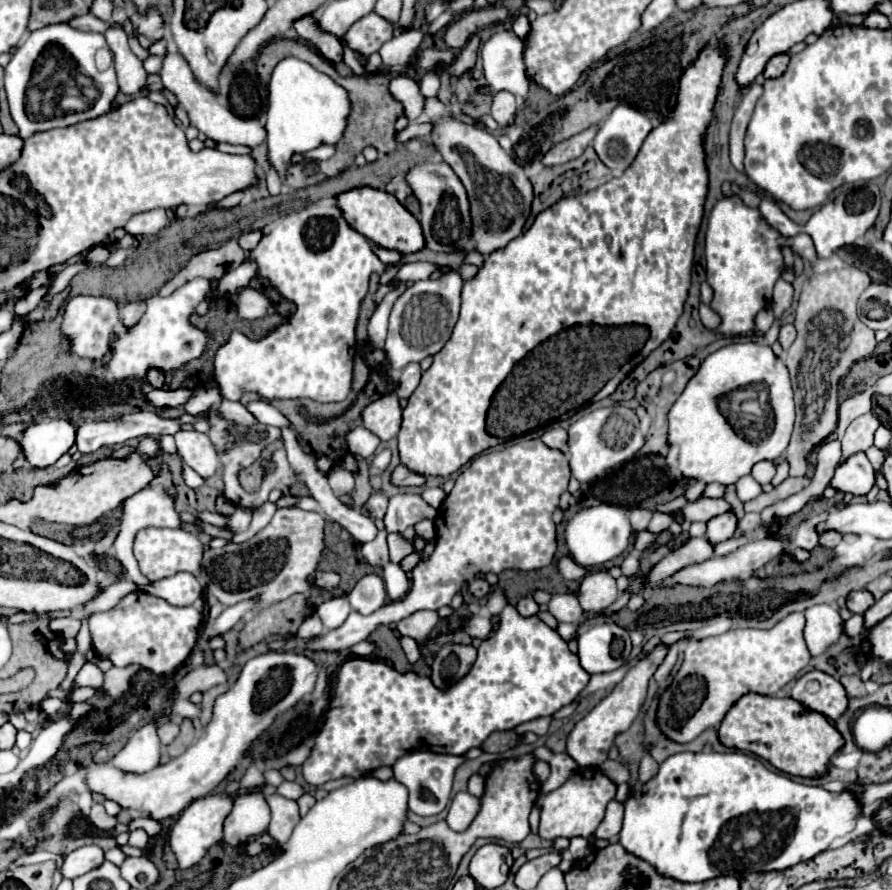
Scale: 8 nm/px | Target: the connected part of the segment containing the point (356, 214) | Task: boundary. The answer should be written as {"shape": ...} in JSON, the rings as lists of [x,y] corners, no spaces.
{"shape":[[[370,186],[362,188],[352,188],[348,192],[342,192],[336,196],[336,202],[340,206],[340,212],[344,214],[344,220],[354,228],[358,234],[366,236],[374,244],[396,250],[402,254],[412,254],[424,248],[424,236],[418,220],[388,192],[376,190]]]}

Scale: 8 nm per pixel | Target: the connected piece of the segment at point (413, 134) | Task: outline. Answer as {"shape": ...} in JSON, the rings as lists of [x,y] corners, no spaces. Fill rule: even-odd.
{"shape":[[[429,122],[422,124],[409,124],[404,130],[396,133],[396,141],[405,143],[413,139],[425,139],[431,135],[433,125]]]}

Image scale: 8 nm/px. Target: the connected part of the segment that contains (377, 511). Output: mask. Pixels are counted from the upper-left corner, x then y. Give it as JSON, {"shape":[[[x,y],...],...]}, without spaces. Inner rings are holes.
{"shape":[[[372,494],[366,502],[366,508],[368,508],[368,514],[372,518],[384,518],[386,514],[386,506],[388,506],[388,496],[384,494]]]}

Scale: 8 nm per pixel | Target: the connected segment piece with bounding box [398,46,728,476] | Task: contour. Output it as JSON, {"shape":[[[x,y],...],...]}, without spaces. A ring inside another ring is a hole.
{"shape":[[[704,46],[680,76],[672,114],[648,134],[636,162],[628,166],[622,178],[612,178],[586,194],[562,198],[540,212],[528,232],[514,238],[506,248],[492,252],[480,272],[464,282],[462,308],[454,332],[444,344],[444,350],[434,354],[432,366],[422,374],[418,388],[402,412],[398,454],[408,470],[424,476],[450,476],[476,454],[500,444],[498,438],[486,432],[486,410],[496,388],[512,372],[516,362],[560,330],[576,324],[642,324],[650,330],[646,354],[670,336],[690,288],[694,244],[708,192],[704,138],[726,64],[728,58],[722,48]]]}

